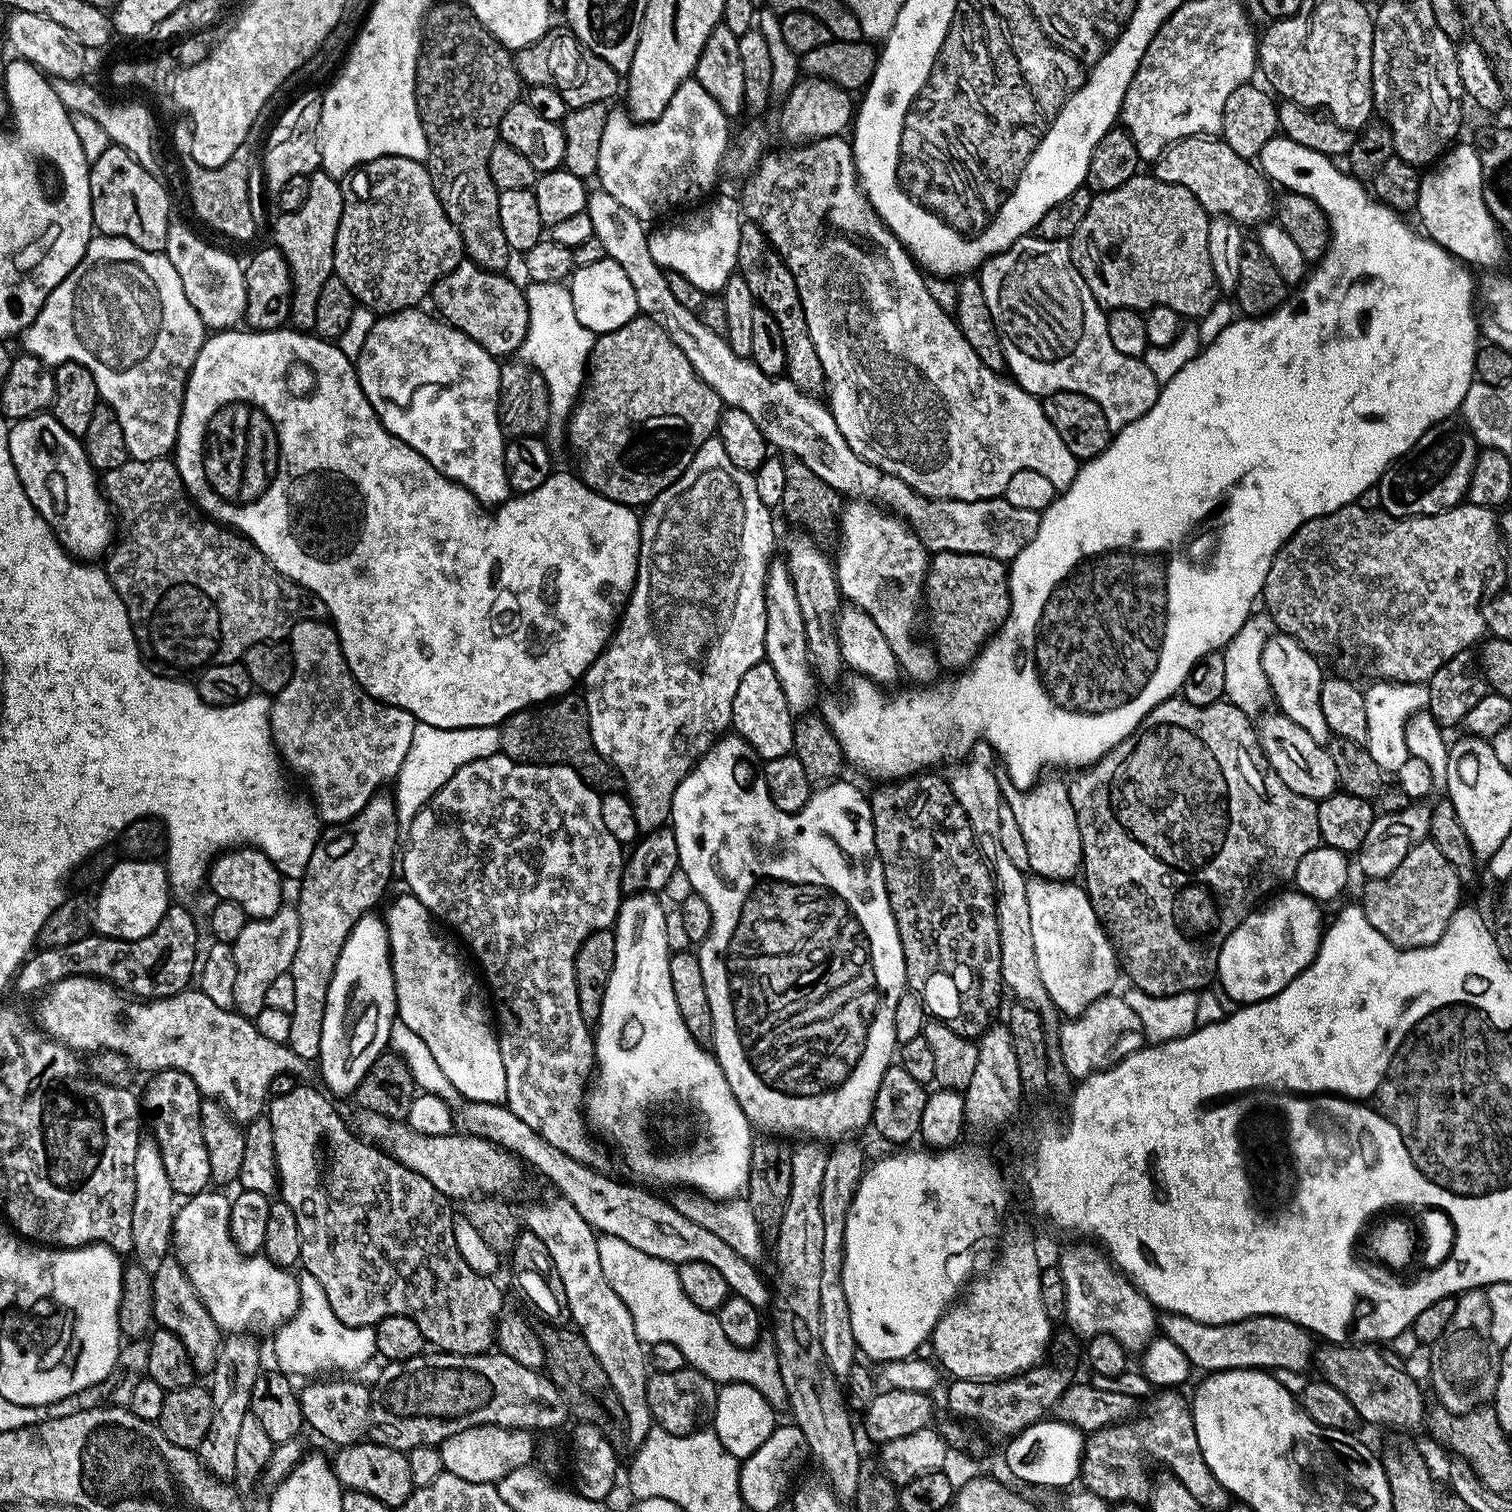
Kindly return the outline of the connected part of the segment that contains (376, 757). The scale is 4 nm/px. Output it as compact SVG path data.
M299 620L286 637L287 643L292 650L292 677L290 682L286 682L284 689L275 693L272 700L272 713L270 714L270 726L272 727L272 742L276 745L276 751L280 753L281 761L285 765L288 764L300 776L312 780L312 793L310 799L323 823L328 826L343 826L349 820L353 820L355 816L366 806L366 802L370 802L372 796L377 795L381 791L383 784L391 785L399 774L402 762L406 761L406 752L410 748L411 738L414 735L414 728L417 720L398 706L390 706L384 704L380 700L375 700L370 694L366 694L362 690L362 686L354 678L354 674L350 670L350 666L346 662L346 658L342 654L342 646L340 645L340 636L331 623L324 620Z

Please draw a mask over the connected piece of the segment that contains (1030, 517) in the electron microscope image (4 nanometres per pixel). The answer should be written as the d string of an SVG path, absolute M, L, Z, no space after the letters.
M603 190L593 191L589 195L586 211L592 223L593 237L602 242L605 257L618 262L618 266L622 266L622 270L626 270L626 278L630 278L630 286L634 286L637 309L643 315L653 317L663 323L664 331L682 350L682 354L686 354L690 366L694 366L696 373L719 394L721 401L727 407L737 408L750 414L750 418L754 418L758 430L762 430L765 440L773 449L781 448L781 453L796 456L802 462L806 462L806 466L810 466L810 470L814 470L814 474L818 474L818 478L822 482L826 482L833 490L845 497L882 502L887 511L899 516L901 520L908 521L929 553L973 552L1011 562L1034 538L1040 525L1040 513L1034 510L1018 510L1014 506L1010 506L1010 502L1006 502L1003 498L995 500L931 500L930 497L915 492L910 485L902 482L902 478L892 476L889 472L882 471L878 466L866 462L858 454L854 454L854 450L850 450L850 442L846 442L846 438L842 438L842 430L838 430L838 422L834 422L832 409L828 407L827 403L820 401L819 404L816 401L819 399L815 395L798 390L787 378L767 376L765 372L758 370L758 366L753 364L751 359L736 356L734 350L730 350L727 339L721 333L710 330L704 325L703 319L697 313L686 310L686 306L682 306L682 302L678 302L678 298L674 298L674 294L670 294L667 275L664 269L656 265L648 249L648 232L645 221L630 214L630 210L626 210L626 206L622 206L622 202L610 198L610 194L606 194Z

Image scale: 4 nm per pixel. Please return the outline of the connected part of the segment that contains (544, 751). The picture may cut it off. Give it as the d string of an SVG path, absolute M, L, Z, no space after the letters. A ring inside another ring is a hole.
M565 694L524 708L509 716L499 729L500 752L520 764L565 764L597 790L611 789L612 783L617 783L617 773L592 741L583 695Z

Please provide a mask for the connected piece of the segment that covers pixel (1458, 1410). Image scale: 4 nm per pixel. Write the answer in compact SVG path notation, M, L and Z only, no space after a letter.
M1471 1288L1468 1292L1461 1292L1456 1297L1454 1315L1446 1330L1442 1330L1442 1338L1438 1338L1430 1346L1432 1357L1428 1360L1428 1372L1432 1375L1432 1388L1436 1391L1439 1407L1450 1410L1456 1416L1467 1416L1477 1408L1487 1405L1495 1397L1498 1382L1498 1352L1490 1338L1490 1302L1488 1293L1482 1288Z

